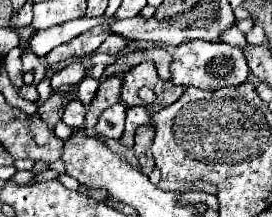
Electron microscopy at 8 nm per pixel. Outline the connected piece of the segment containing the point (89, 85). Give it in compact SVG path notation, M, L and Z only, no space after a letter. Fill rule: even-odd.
M84 78L84 80L80 82L80 86L78 86L78 100L80 100L84 106L88 106L88 104L92 102L92 98L96 96L98 86L100 86L100 82L98 82L96 78Z

